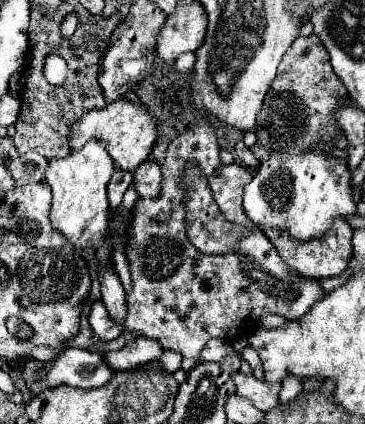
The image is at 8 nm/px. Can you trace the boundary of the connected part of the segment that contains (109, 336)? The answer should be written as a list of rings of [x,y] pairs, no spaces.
[[[96,301],[92,305],[90,315],[88,315],[88,323],[90,323],[90,329],[92,329],[94,337],[98,341],[102,341],[102,343],[112,341],[112,339],[116,339],[116,337],[120,337],[124,333],[124,327],[116,325],[110,319],[110,315],[108,315],[108,311],[106,311],[106,307],[104,307],[102,301]]]

